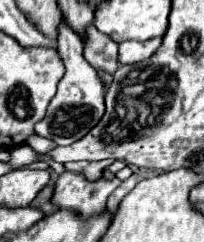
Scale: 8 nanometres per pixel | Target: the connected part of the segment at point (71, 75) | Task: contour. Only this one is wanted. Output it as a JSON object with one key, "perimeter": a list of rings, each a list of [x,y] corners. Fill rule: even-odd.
{"perimeter":[[[61,23],[59,27],[59,45],[57,45],[63,63],[65,63],[65,77],[59,81],[57,87],[57,95],[51,99],[47,115],[43,121],[39,121],[39,125],[35,125],[37,135],[47,137],[51,141],[55,141],[57,145],[71,145],[75,141],[79,141],[79,137],[85,137],[103,117],[105,113],[105,83],[101,81],[97,69],[93,69],[87,59],[83,57],[83,41],[79,41],[79,37],[75,37],[75,33],[71,33],[71,29],[67,29],[67,25]]]}

